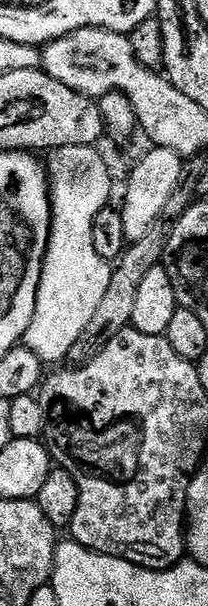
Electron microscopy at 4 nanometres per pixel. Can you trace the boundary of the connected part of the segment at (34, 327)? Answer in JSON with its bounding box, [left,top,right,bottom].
[24,145,112,363]

